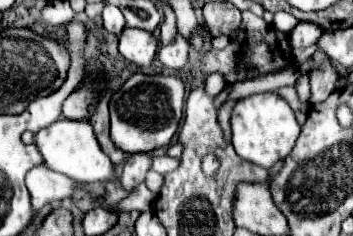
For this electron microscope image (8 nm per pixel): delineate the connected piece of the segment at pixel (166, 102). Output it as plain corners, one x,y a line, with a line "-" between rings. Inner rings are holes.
134,72
110,100
110,138
126,154
168,146
178,130
184,106
184,84
176,74

